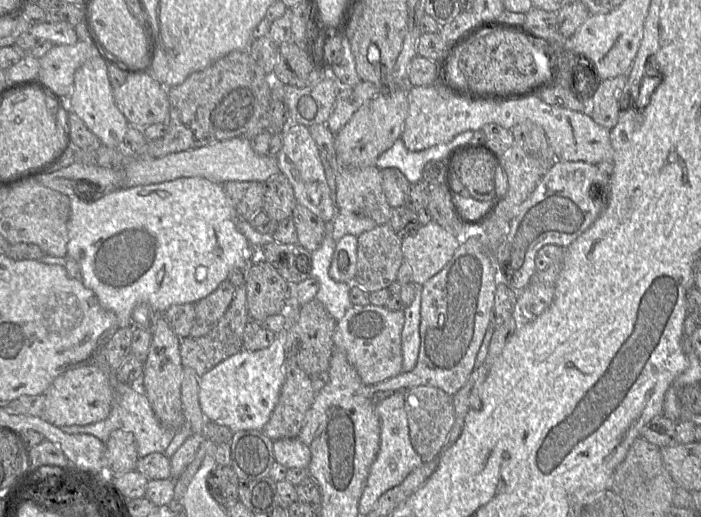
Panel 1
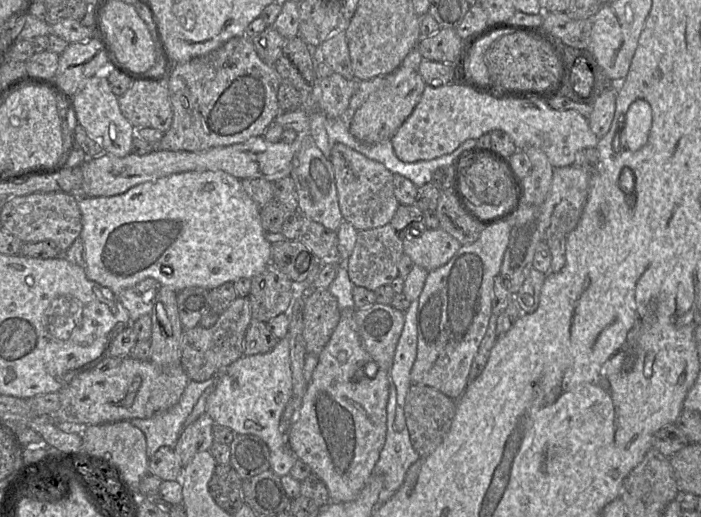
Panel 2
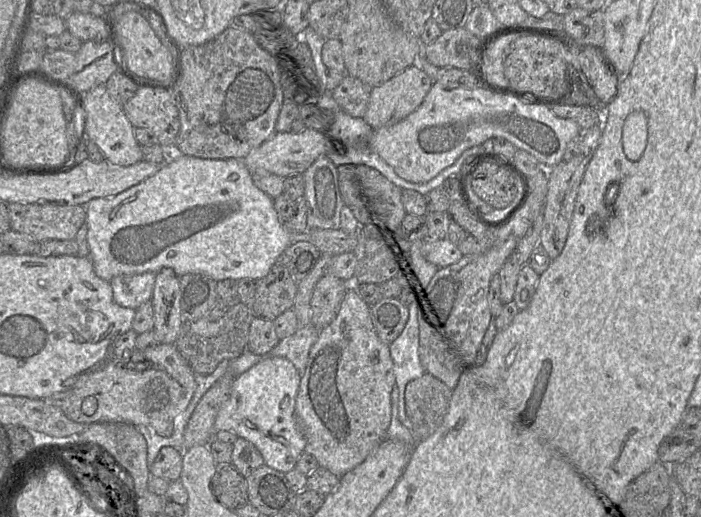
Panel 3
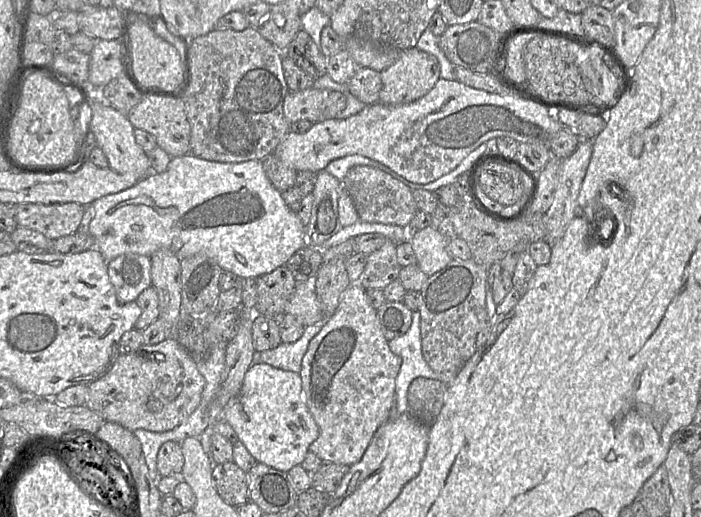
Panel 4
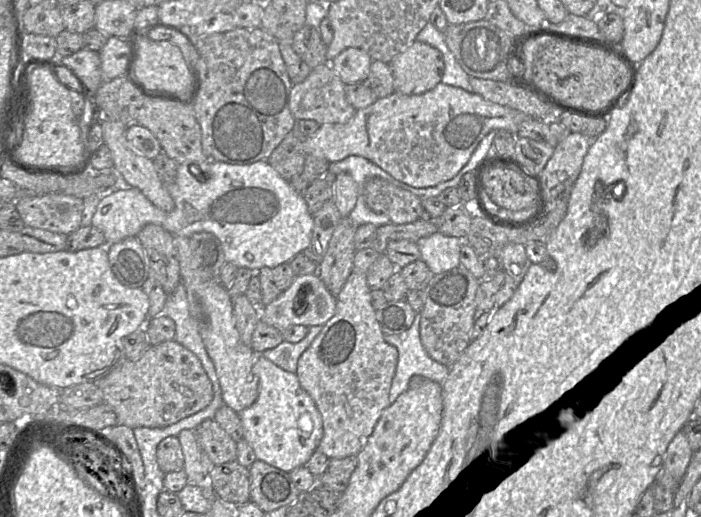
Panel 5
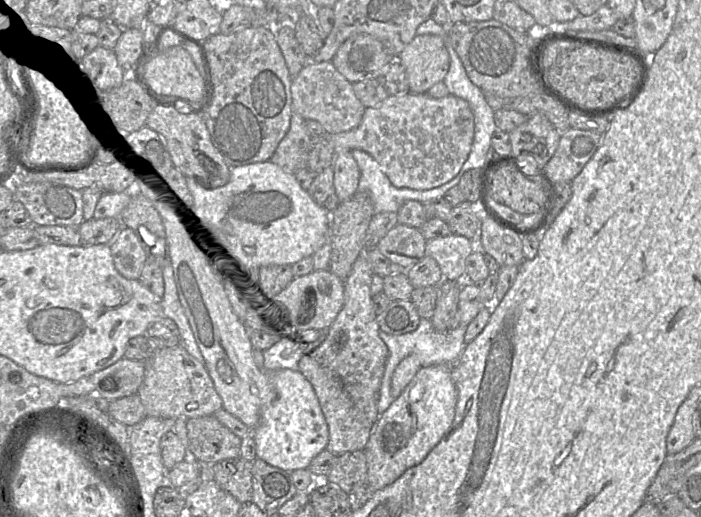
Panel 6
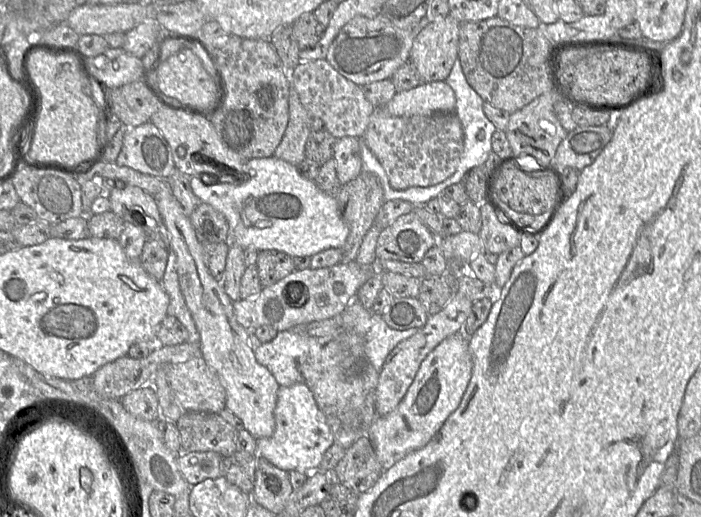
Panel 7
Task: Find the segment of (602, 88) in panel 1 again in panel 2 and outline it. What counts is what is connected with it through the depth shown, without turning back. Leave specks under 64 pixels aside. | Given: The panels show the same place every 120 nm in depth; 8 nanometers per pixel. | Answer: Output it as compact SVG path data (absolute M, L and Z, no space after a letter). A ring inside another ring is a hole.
M616 84L613 85L613 87L607 87L605 90L597 95L593 92L589 98L580 99L587 99L589 103L593 105L593 111L588 118L589 127L599 139L602 138L609 130L609 127L611 126L614 117L616 105Z

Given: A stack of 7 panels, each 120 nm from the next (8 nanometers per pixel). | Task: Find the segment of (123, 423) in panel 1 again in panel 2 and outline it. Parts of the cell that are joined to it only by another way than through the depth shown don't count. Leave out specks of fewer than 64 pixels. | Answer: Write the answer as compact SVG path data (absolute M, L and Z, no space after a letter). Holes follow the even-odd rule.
M216 375L203 382L190 381L179 402L173 407L157 412L150 418L125 420L130 421L145 435L148 459L162 446L174 449L183 430L183 424L192 412L199 397L215 382Z

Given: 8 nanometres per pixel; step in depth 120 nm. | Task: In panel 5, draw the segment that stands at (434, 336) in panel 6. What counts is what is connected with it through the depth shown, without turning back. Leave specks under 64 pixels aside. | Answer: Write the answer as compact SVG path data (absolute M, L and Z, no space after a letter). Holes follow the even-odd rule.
M416 313L409 330L399 335L385 335L384 340L396 347L399 359L392 380L389 403L409 388L413 376L422 376L428 380L443 384L450 373L450 367L433 360L425 350L420 337L420 313Z

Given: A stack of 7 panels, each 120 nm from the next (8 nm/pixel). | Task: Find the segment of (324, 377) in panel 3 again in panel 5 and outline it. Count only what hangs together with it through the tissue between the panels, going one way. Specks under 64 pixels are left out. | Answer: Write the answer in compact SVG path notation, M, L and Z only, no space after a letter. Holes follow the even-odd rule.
M352 271L336 297L334 316L298 360L296 375L301 387L314 400L323 420L323 437L316 450L329 459L357 456L372 435L383 411L390 406L389 395L395 375L398 349L384 340L384 333L371 303L366 273Z

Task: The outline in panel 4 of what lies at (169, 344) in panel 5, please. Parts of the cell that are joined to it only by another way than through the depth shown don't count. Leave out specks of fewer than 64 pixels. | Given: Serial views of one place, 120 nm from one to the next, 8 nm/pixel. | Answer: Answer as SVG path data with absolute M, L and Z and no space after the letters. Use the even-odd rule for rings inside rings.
M169 337L156 345L141 345L135 352L119 355L113 366L99 379L88 385L85 406L99 414L105 421L112 421L128 430L143 429L166 432L181 424L198 407L205 379L198 371L194 357L174 338Z

